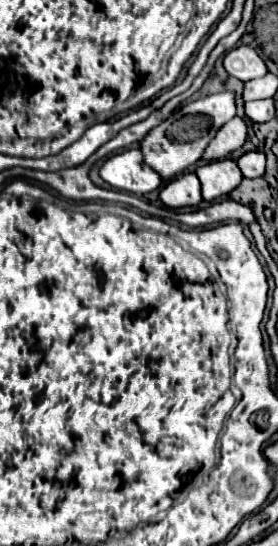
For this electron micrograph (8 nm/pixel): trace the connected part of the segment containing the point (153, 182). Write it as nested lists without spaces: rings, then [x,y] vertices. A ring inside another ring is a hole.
[[[137,148],[123,150],[111,156],[101,168],[99,176],[113,188],[125,190],[137,196],[149,194],[161,186],[161,176],[145,166],[143,156]]]

